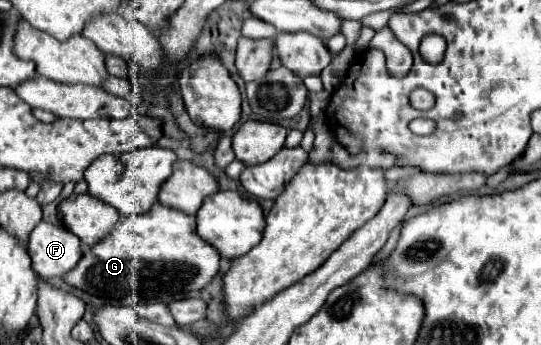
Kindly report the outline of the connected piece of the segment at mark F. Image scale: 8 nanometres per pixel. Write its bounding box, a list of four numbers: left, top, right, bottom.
[29,221,83,279]

